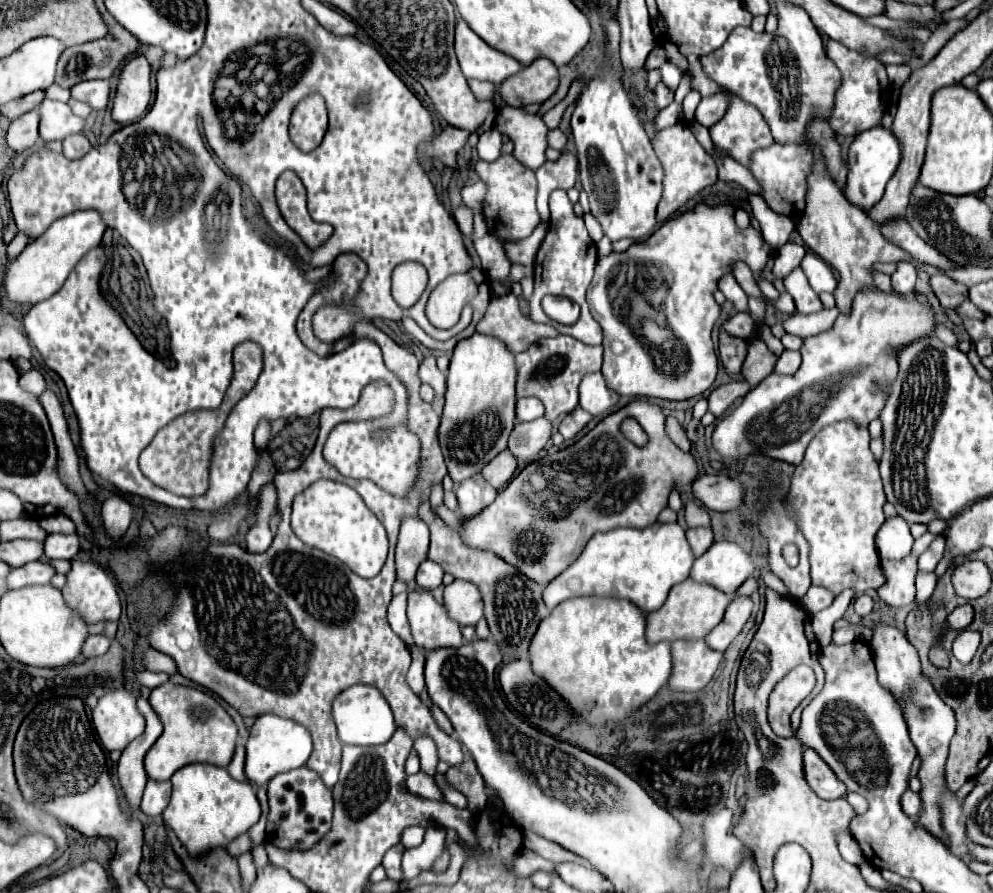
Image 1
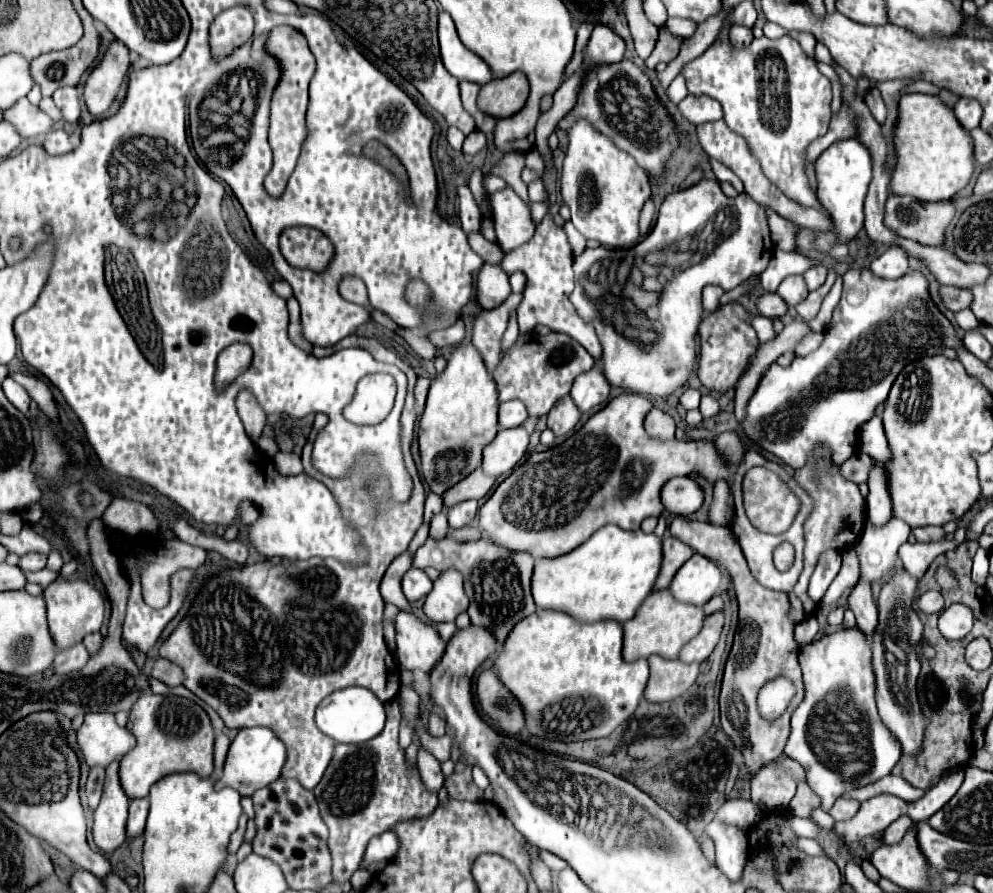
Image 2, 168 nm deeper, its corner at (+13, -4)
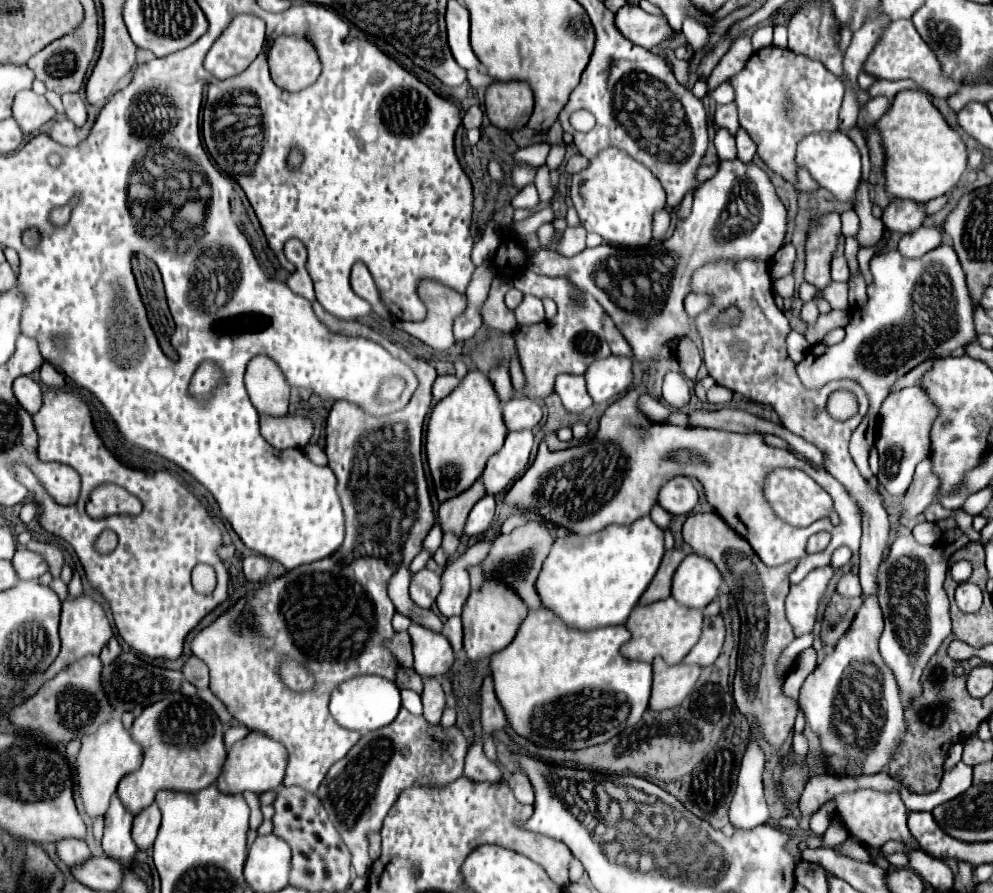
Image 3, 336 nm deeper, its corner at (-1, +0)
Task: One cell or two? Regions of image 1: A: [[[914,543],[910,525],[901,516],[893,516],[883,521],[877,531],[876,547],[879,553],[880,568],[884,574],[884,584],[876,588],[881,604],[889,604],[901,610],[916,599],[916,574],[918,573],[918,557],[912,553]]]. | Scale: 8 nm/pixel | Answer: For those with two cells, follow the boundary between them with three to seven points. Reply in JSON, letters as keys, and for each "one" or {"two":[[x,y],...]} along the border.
{"A":{"two":[[911,553],[901,559],[881,560]]}}

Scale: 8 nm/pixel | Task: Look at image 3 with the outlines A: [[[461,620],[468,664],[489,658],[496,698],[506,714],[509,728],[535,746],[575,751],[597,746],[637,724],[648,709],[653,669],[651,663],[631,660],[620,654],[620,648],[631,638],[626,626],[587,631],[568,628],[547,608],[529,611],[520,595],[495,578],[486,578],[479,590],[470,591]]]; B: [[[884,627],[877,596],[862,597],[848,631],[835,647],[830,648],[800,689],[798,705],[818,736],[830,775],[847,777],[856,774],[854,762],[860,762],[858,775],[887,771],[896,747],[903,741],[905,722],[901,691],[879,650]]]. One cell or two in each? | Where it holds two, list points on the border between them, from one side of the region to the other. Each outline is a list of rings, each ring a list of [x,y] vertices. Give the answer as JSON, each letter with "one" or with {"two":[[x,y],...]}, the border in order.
{"A":{"two":[[529,611],[517,627],[515,636],[504,647],[493,652],[488,657]]},"B":"one"}

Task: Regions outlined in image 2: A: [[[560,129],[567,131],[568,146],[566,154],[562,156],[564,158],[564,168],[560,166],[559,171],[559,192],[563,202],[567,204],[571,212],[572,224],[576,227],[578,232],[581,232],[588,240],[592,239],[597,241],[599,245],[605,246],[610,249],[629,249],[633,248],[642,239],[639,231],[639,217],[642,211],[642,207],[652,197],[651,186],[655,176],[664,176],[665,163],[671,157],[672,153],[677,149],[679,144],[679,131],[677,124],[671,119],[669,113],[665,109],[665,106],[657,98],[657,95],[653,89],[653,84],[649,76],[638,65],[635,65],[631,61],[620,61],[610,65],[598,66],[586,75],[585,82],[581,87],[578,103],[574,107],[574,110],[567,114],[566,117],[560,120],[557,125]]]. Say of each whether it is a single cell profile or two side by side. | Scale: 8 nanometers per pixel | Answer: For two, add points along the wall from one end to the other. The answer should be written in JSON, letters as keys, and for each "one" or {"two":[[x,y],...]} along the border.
{"A":{"two":[[566,130],[577,119],[587,119],[616,145],[626,151],[653,178]]}}

